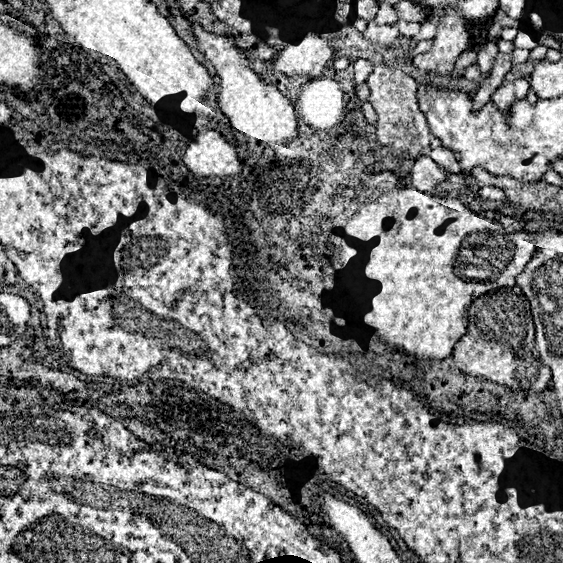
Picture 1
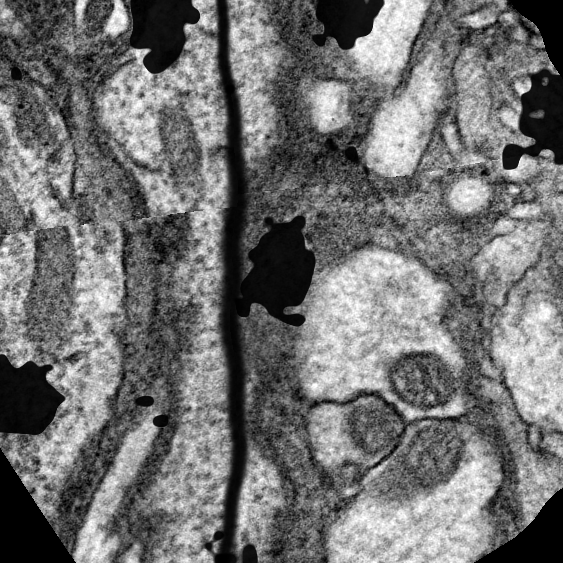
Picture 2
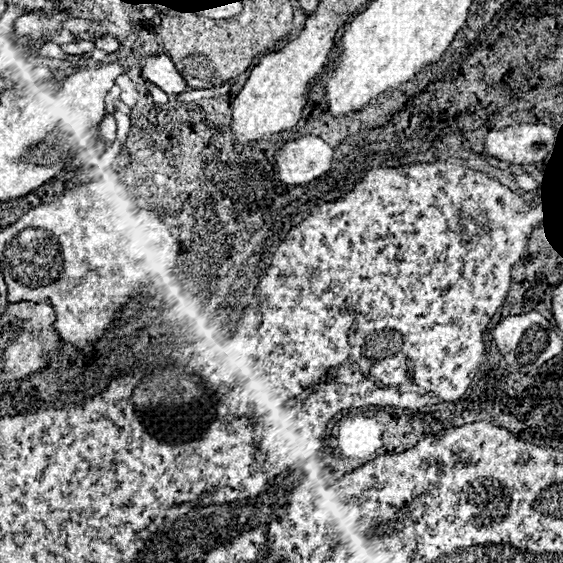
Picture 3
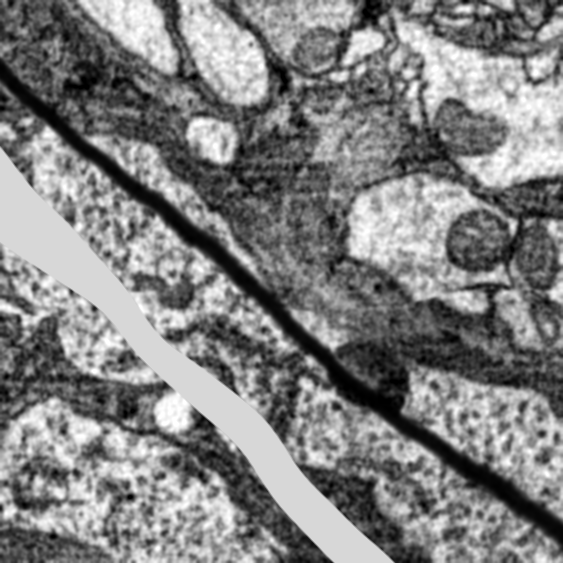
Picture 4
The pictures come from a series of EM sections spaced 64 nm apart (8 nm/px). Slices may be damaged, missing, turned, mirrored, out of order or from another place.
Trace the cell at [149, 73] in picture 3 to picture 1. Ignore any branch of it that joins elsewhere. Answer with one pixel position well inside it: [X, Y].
[309, 56]

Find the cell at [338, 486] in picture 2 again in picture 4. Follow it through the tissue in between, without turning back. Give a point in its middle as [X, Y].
[535, 328]

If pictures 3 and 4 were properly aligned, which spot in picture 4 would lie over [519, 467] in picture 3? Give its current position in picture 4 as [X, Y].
[9, 448]

